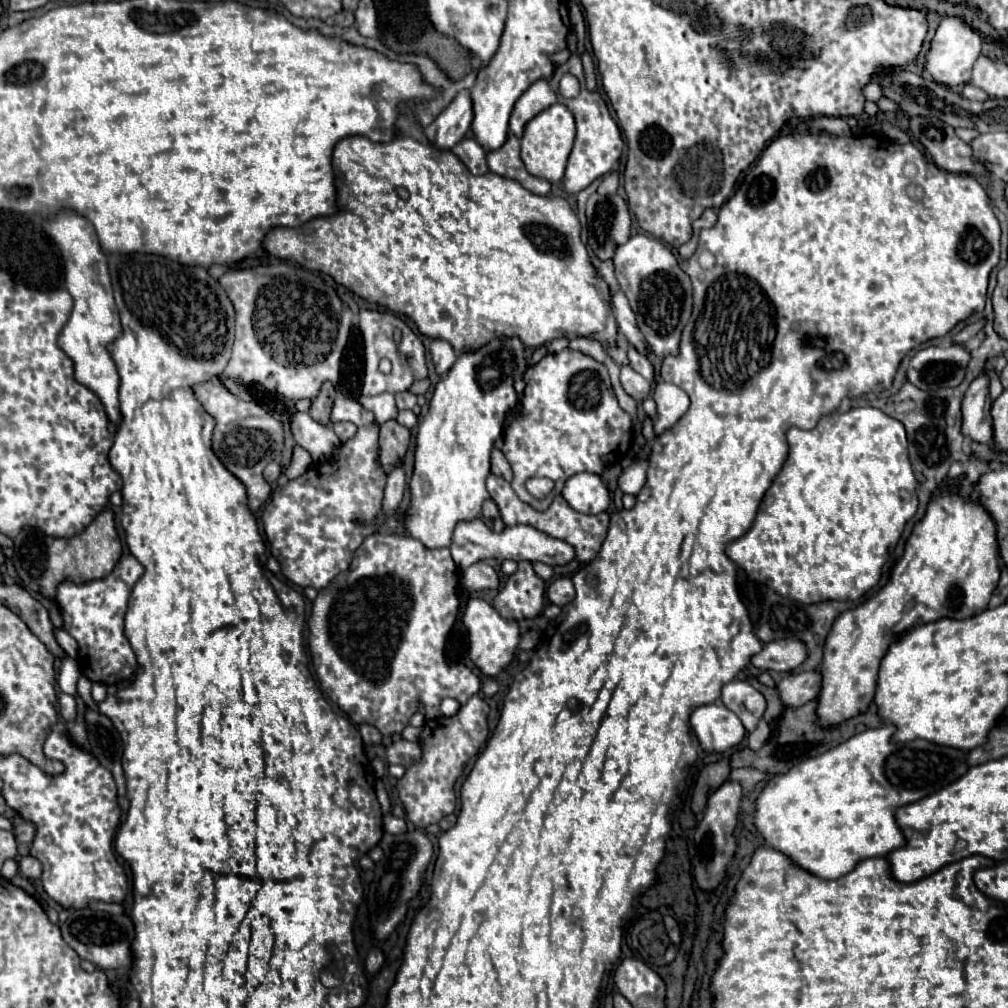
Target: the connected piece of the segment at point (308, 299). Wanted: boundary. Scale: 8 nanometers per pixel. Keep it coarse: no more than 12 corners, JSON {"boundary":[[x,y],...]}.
{"boundary":[[279,262],[219,278],[223,378],[293,402],[337,384],[353,312]]}

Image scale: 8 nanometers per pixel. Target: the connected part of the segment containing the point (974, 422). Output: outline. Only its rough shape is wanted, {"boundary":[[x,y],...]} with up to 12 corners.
{"boundary":[[983,372],[967,388],[961,432],[989,444],[991,396]]}

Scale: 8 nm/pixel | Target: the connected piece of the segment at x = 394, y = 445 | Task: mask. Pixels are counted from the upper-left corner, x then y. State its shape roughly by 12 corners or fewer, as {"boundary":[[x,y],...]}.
{"boundary":[[381,424],[377,462],[385,472],[403,462],[411,432]]}

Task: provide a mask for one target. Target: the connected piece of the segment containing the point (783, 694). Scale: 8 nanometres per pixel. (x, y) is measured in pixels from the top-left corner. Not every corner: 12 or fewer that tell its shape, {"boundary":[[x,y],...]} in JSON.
{"boundary":[[819,672],[781,678],[777,690],[783,706],[803,706],[817,698]]}

